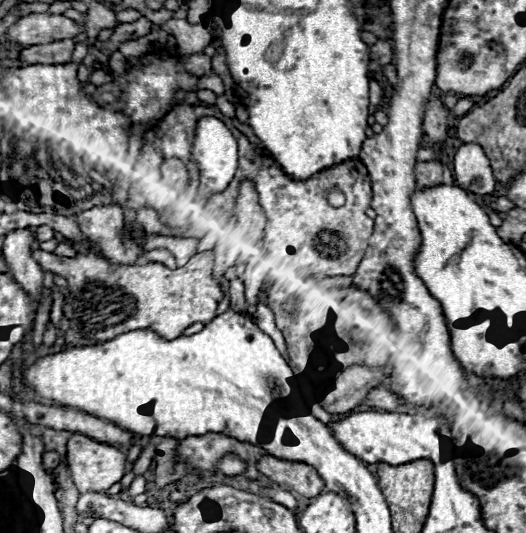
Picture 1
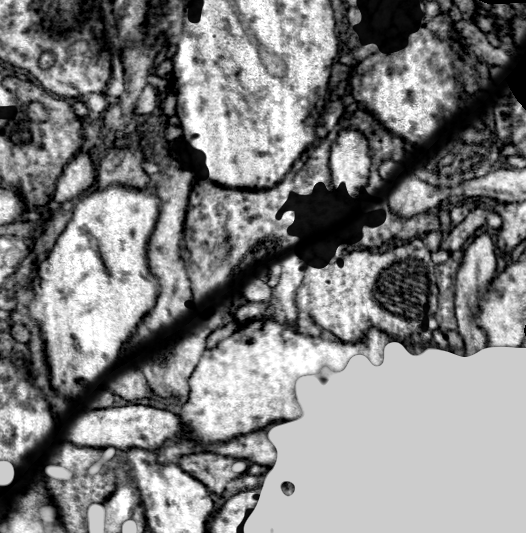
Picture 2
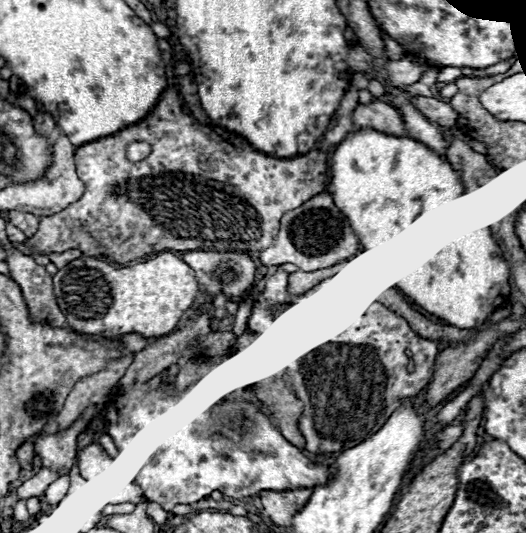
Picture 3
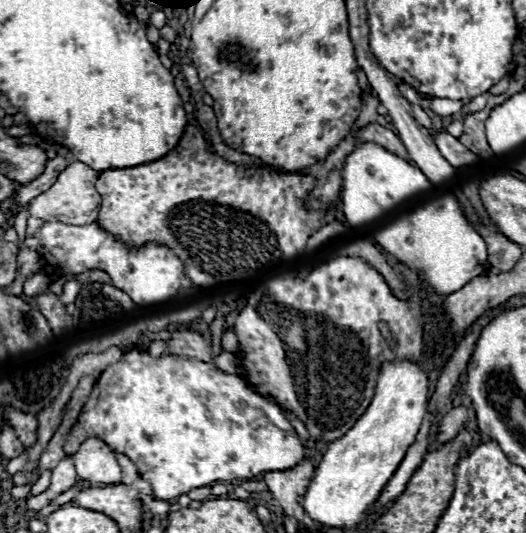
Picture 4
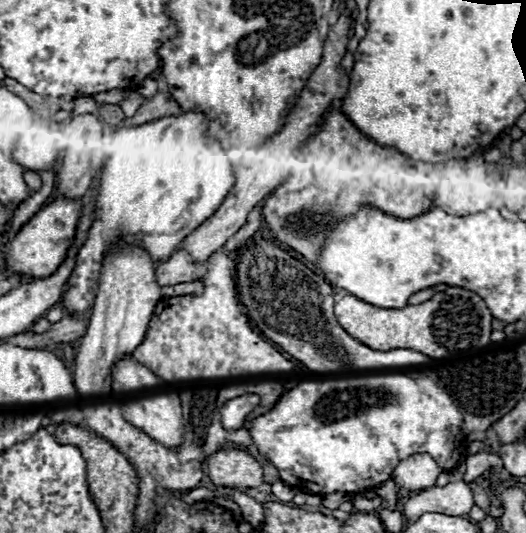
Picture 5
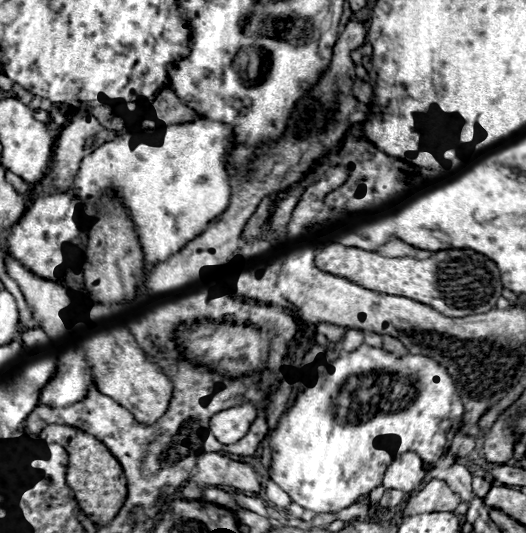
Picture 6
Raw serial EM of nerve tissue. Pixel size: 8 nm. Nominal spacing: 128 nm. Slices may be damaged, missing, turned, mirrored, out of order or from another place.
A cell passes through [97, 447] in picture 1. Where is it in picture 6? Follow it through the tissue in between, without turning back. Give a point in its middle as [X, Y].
[408, 473]

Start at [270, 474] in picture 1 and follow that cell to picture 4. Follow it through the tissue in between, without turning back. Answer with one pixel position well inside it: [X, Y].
[285, 488]

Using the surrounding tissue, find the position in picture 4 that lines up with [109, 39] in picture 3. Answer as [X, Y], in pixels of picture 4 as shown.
[131, 82]

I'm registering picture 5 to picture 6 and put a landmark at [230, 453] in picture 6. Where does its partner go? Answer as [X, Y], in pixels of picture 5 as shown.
[236, 451]

